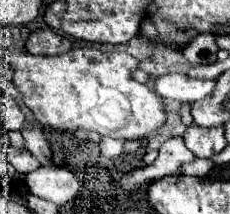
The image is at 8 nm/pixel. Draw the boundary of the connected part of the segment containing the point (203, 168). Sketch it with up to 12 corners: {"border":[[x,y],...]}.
{"border":[[196,159],[184,167],[186,175],[204,177],[214,165],[208,159]]}

